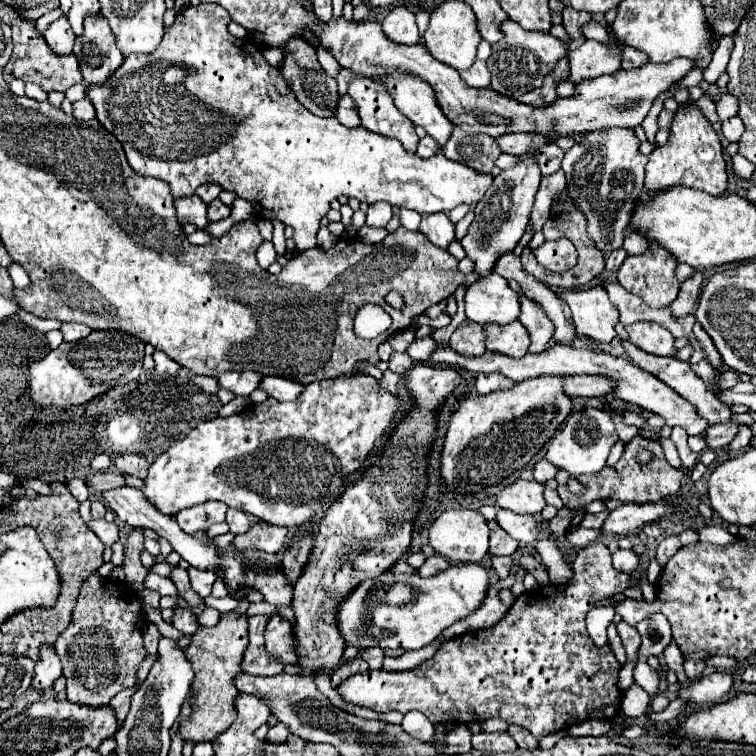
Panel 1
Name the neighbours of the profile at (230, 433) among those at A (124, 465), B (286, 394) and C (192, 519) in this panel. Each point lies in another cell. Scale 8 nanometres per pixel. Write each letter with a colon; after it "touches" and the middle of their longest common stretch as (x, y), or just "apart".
A: touches (147, 471)
B: touches (288, 400)
C: touches (203, 502)

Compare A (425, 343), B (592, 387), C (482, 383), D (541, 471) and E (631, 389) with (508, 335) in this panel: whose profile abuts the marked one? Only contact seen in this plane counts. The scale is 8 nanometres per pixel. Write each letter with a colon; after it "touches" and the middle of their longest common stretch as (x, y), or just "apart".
A: apart
B: apart
C: apart
D: apart
E: touches (506, 354)

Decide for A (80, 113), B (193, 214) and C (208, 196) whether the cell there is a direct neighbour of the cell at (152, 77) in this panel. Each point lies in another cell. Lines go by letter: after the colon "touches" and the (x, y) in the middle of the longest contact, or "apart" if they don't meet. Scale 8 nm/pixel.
A: touches (93, 106)
B: touches (184, 196)
C: touches (207, 183)

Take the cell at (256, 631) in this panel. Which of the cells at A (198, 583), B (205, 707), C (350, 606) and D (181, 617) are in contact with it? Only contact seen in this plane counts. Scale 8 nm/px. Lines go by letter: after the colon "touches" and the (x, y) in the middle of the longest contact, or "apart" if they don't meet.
A: apart
B: touches (247, 645)
C: apart
D: apart

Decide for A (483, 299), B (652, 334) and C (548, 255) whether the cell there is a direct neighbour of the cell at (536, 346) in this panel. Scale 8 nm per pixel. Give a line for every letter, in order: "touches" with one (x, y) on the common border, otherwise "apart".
A: touches (520, 307)
B: apart
C: apart

